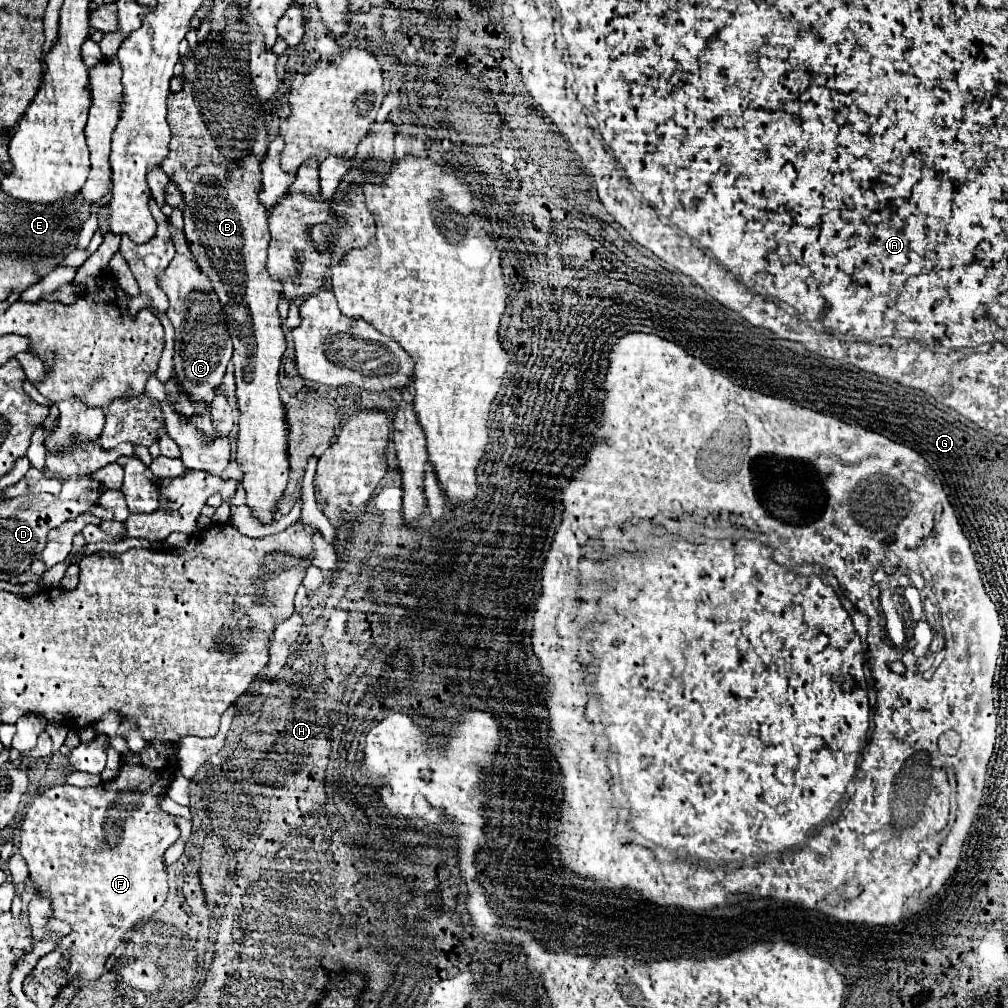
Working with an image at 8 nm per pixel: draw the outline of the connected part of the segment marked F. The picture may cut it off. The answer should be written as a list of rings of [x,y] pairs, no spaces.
[[[148,741],[140,753],[122,753],[122,767],[116,779],[88,789],[68,784],[55,786],[40,793],[28,807],[20,853],[28,863],[34,889],[50,897],[54,913],[60,917],[66,915],[72,925],[72,933],[58,943],[64,949],[64,957],[70,959],[68,979],[78,975],[82,983],[96,981],[112,951],[140,927],[144,917],[150,917],[164,905],[168,895],[164,853],[176,843],[180,831],[176,817],[160,807],[160,795],[166,793],[176,769],[176,745],[172,741]]]

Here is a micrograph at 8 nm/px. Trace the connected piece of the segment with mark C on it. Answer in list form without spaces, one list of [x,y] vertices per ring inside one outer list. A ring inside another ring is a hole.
[[[176,255],[168,269],[160,273],[160,289],[168,295],[170,309],[166,317],[174,325],[174,369],[178,383],[196,401],[210,401],[214,397],[214,387],[222,383],[226,365],[232,359],[232,341],[224,321],[222,305],[194,259]]]

